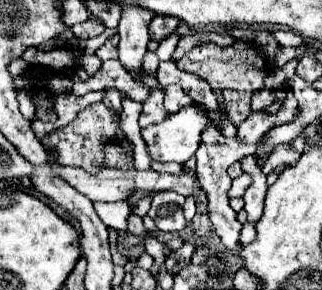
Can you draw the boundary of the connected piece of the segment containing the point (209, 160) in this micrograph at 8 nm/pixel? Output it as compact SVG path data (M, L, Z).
M288 90L286 98L282 100L282 104L280 104L280 108L278 108L276 114L254 112L254 116L248 116L238 126L238 136L236 138L224 138L214 124L208 124L208 128L204 128L204 132L202 132L202 142L204 144L200 144L200 148L196 152L196 158L198 158L196 176L200 180L200 188L206 192L206 198L208 198L208 216L210 216L210 222L212 222L216 234L220 236L222 244L228 250L236 250L240 246L238 244L238 236L240 236L240 228L242 228L242 224L236 220L236 212L228 204L228 200L230 200L228 198L228 190L232 186L232 178L226 174L228 166L232 166L234 162L242 160L244 156L252 156L256 152L256 146L258 146L258 142L260 142L260 138L264 134L268 134L272 128L276 128L280 124L288 124L288 122L296 120L298 114L300 114L300 110L298 110L296 98L292 96L292 90Z

